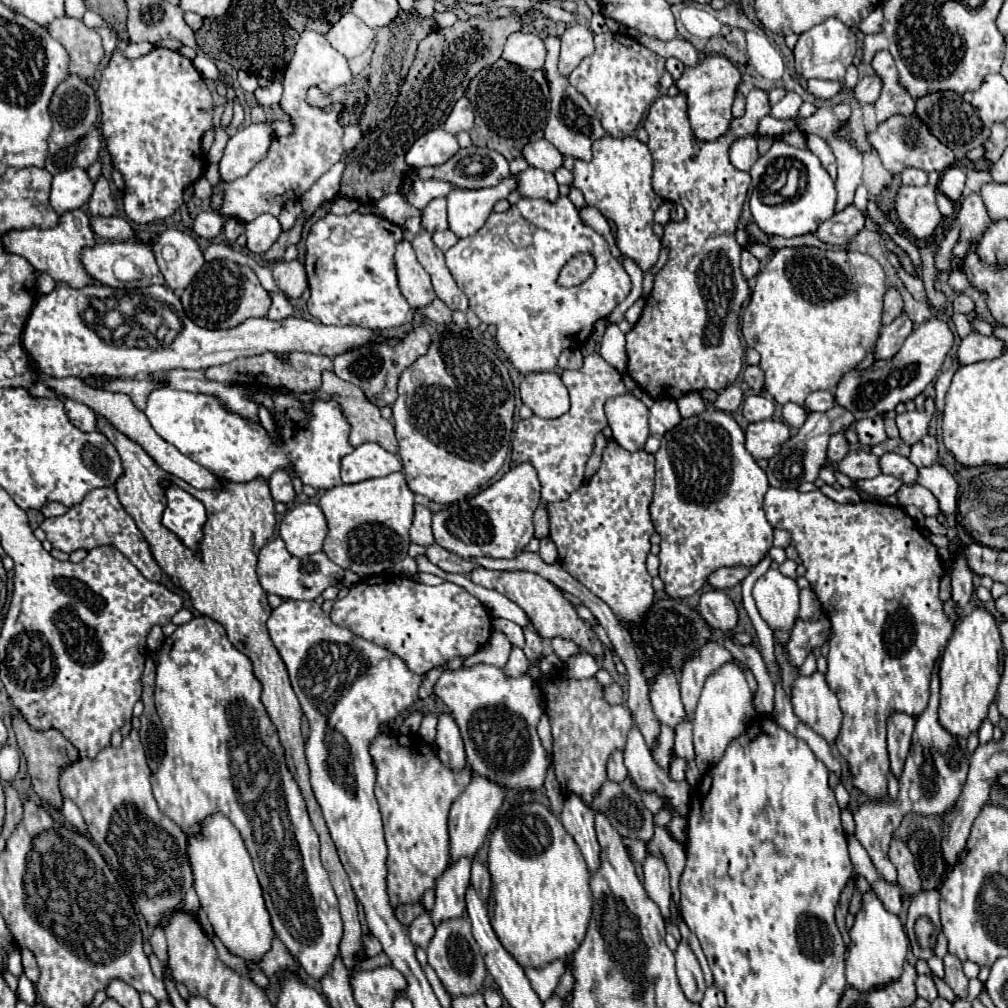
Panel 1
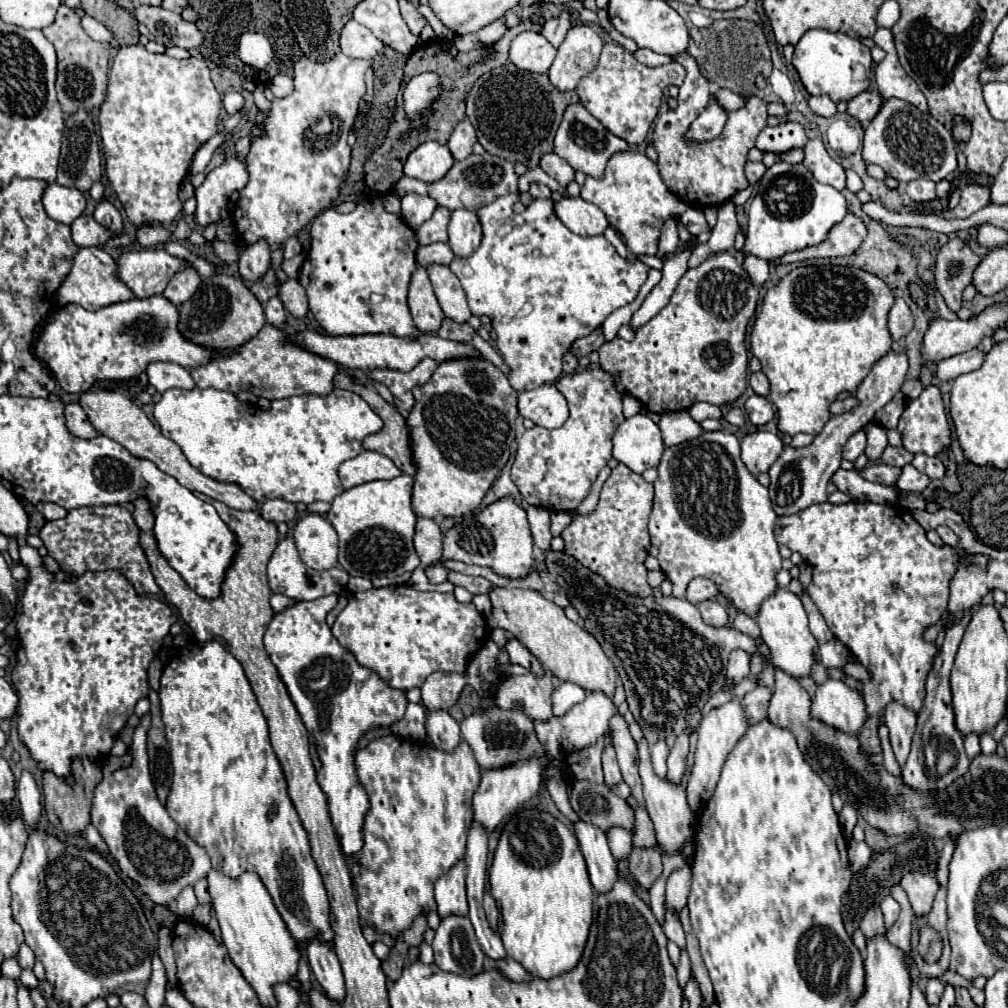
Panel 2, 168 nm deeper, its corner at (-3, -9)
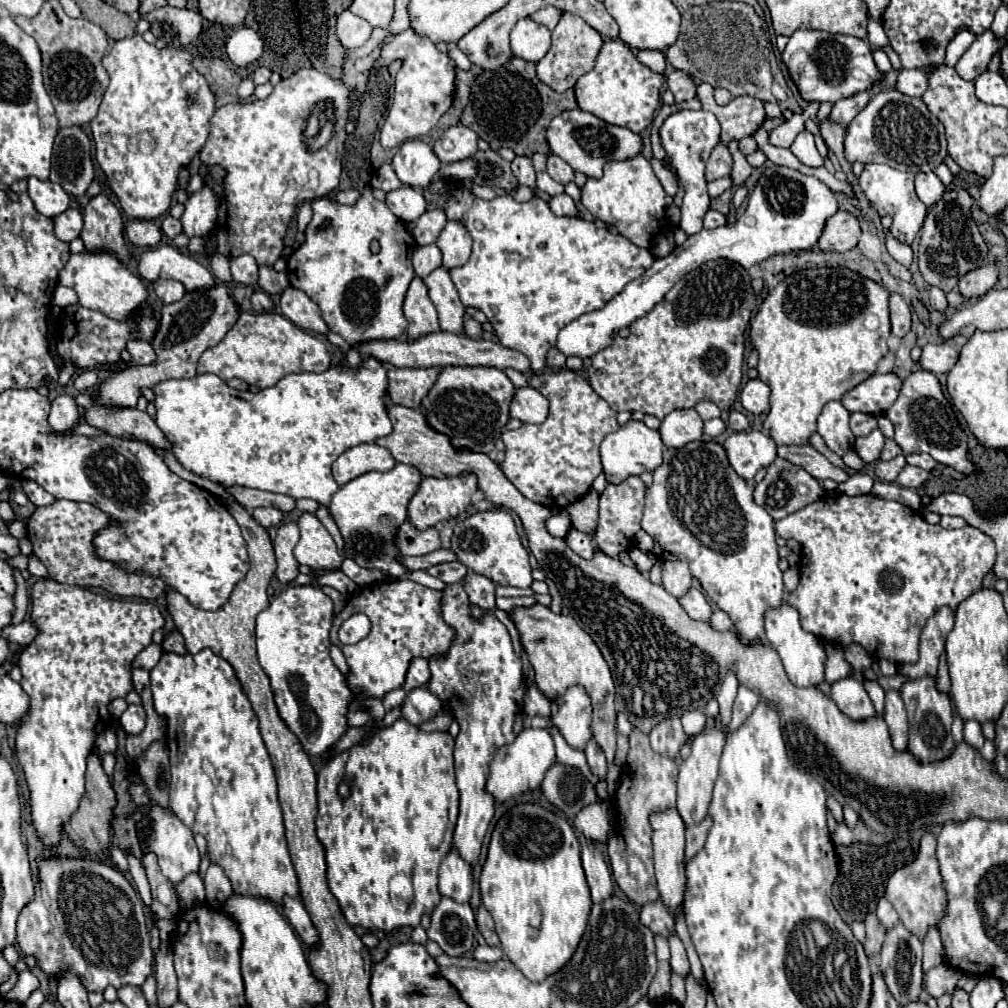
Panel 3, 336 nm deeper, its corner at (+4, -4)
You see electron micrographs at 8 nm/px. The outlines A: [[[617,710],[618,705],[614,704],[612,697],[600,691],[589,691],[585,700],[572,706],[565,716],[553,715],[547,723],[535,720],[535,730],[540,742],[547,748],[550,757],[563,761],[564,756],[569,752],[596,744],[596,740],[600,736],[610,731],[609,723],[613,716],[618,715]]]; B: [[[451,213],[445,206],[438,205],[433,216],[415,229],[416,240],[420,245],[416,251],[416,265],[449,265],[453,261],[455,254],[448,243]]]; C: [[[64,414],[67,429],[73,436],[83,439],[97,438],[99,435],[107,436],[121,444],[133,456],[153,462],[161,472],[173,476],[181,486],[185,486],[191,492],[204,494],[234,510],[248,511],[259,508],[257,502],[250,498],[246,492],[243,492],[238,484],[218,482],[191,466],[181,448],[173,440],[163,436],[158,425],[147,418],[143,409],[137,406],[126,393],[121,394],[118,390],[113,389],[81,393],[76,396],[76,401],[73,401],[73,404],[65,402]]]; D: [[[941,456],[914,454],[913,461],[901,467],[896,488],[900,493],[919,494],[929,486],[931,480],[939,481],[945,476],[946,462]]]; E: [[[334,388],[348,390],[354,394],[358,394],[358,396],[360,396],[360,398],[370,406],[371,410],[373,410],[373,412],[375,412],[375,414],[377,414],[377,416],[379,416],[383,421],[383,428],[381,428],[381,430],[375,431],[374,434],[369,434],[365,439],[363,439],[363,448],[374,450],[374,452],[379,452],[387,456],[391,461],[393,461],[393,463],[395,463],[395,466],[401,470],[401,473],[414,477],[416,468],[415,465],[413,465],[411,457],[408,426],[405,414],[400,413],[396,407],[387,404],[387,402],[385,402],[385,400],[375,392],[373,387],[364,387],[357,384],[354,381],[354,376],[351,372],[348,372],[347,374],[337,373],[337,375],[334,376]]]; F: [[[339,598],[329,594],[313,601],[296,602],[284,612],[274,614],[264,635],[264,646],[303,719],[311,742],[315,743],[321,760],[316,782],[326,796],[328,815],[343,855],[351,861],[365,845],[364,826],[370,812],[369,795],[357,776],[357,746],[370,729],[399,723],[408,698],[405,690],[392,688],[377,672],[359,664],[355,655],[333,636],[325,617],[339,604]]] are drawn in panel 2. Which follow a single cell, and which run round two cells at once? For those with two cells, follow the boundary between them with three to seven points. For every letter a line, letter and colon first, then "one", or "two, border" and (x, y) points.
A: one
B: two, border (447, 242), (433, 241), (420, 245)
C: two, border (76, 401), (87, 418), (99, 434)
D: two, border (910, 462), (916, 469), (931, 479)
E: one
F: one

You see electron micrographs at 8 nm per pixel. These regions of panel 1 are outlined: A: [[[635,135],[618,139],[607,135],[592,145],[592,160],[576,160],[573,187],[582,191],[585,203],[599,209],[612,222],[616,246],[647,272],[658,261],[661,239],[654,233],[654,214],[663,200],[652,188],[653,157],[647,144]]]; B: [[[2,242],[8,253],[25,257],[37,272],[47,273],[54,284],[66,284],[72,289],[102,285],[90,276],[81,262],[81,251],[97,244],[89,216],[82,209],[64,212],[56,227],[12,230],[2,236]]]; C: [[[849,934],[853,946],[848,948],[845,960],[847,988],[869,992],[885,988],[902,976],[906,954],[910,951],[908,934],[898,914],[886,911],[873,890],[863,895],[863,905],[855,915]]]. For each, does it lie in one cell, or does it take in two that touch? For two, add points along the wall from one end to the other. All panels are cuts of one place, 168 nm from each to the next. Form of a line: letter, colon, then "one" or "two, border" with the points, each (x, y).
A: one
B: one
C: one

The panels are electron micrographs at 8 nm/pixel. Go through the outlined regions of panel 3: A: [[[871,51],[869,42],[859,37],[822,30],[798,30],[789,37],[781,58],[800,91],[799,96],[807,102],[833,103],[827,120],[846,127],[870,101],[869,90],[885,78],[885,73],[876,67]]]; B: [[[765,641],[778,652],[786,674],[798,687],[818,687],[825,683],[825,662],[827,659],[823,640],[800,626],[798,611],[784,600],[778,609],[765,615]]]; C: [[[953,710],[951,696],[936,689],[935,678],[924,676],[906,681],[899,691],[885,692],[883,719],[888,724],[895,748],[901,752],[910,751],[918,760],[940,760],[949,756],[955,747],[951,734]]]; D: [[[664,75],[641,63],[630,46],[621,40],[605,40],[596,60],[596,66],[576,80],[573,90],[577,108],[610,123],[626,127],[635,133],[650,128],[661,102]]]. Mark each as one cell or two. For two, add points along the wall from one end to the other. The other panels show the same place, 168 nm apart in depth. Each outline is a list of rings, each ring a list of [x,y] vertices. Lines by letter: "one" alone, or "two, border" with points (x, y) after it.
A: two, border (868, 92), (862, 91), (852, 96), (840, 98), (833, 103)
B: one
C: two, border (899, 691), (899, 697), (904, 705), (908, 724), (906, 748)
D: one

